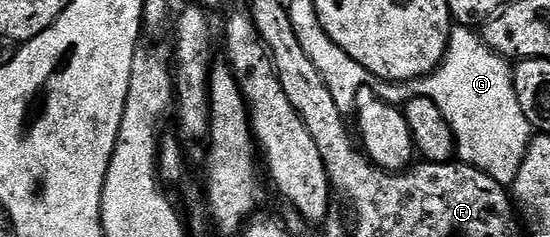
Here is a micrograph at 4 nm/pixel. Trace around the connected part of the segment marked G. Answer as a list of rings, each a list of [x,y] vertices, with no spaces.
[[[458,25],[451,30],[446,56],[435,71],[430,72],[430,100],[438,106],[454,134],[456,155],[463,163],[479,167],[503,185],[513,184],[522,154],[532,138],[530,122],[524,117],[514,92],[514,73],[511,64],[482,40],[477,30]]]

